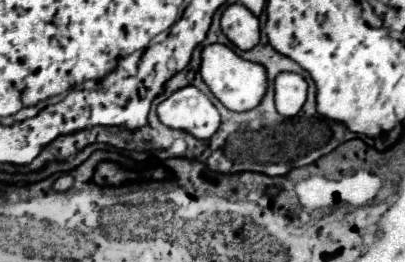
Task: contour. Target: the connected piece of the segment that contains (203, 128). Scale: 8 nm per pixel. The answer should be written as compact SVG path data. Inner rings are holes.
M186 86L158 106L160 122L174 130L184 130L198 140L208 140L220 126L220 114L204 92Z

